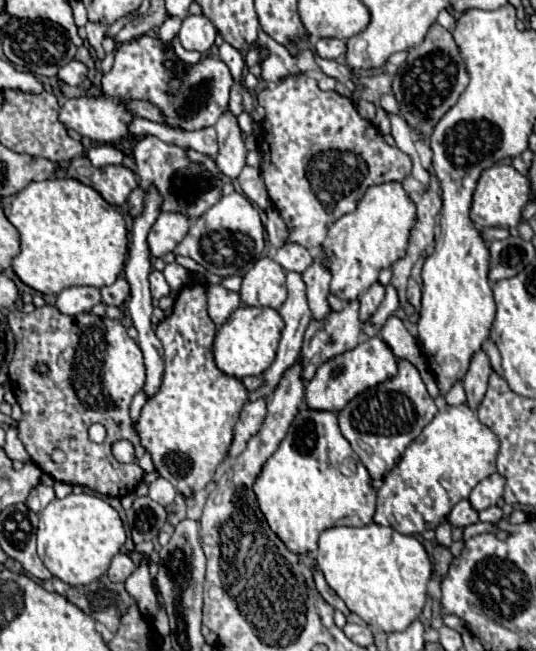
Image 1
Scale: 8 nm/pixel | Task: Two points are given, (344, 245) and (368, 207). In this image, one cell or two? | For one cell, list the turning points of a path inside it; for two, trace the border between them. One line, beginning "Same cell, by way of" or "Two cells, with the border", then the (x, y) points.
Same cell, by way of (361, 228)

